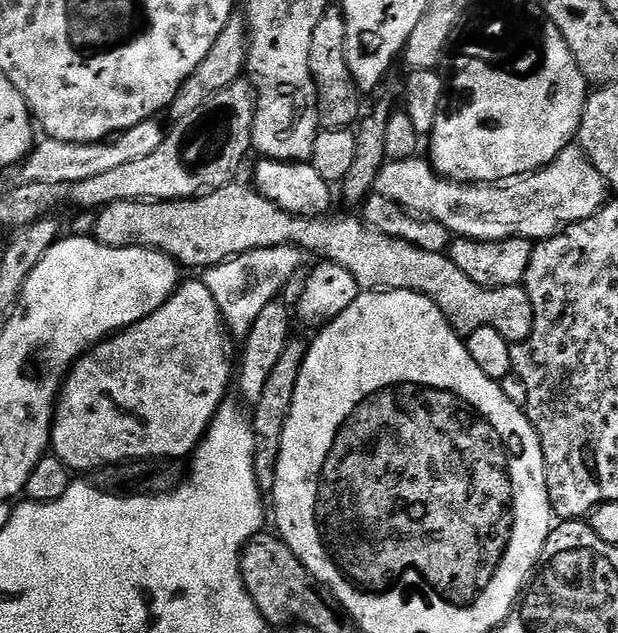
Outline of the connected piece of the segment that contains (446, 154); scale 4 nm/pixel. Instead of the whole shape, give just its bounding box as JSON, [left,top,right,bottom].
[427,22,587,184]

